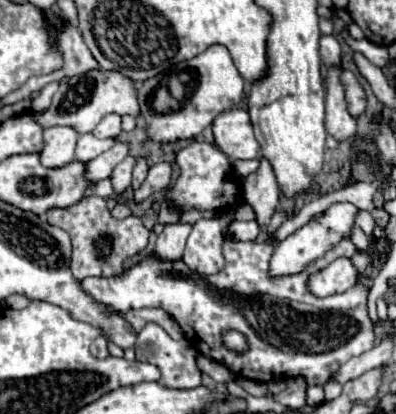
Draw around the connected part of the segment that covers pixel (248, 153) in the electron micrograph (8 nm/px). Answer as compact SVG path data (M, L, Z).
M229 109L213 121L215 145L229 159L255 159L259 157L259 145L253 135L253 125L245 109Z

